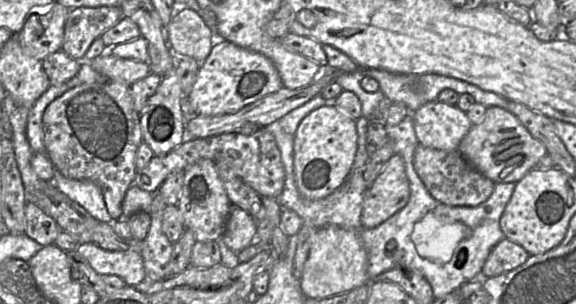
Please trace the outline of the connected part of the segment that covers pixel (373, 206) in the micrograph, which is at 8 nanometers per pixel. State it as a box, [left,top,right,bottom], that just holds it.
[361,154,410,228]

